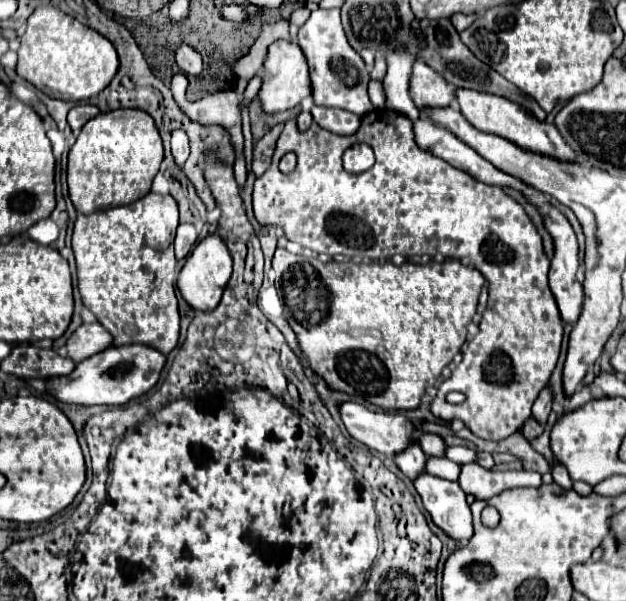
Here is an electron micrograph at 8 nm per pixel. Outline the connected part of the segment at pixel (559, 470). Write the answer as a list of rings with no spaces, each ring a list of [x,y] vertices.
[[[557,463],[553,469],[551,469],[551,473],[553,473],[553,479],[555,479],[555,483],[563,489],[572,489],[573,481],[571,481],[571,477],[567,475],[567,469],[563,467],[562,464]]]

